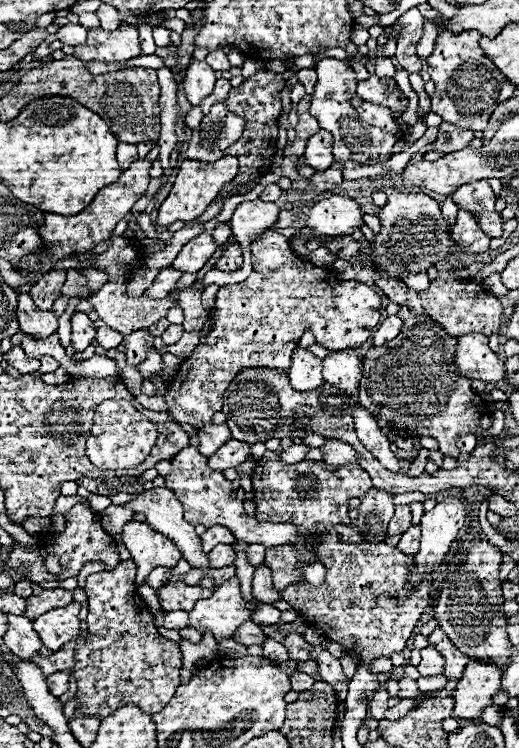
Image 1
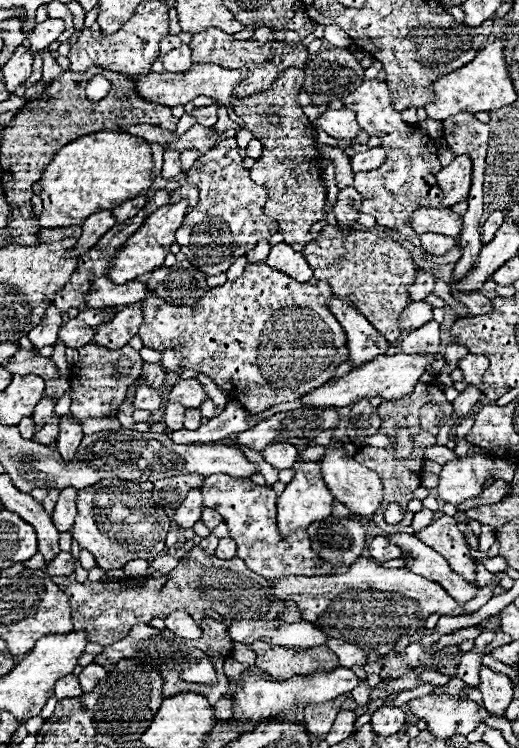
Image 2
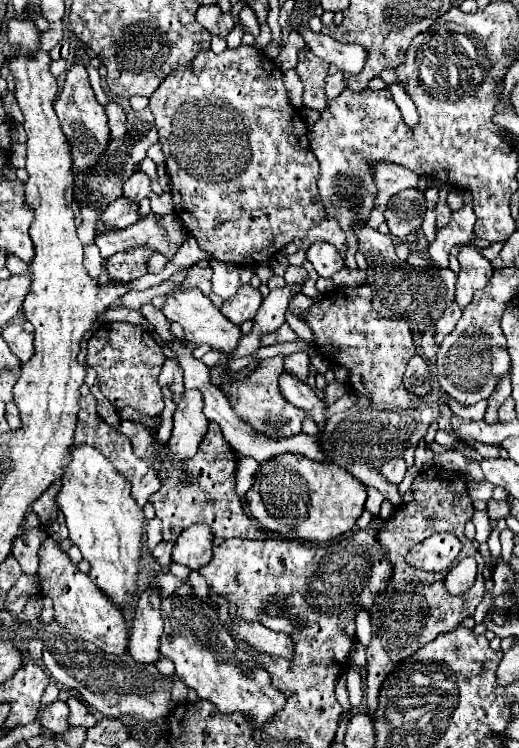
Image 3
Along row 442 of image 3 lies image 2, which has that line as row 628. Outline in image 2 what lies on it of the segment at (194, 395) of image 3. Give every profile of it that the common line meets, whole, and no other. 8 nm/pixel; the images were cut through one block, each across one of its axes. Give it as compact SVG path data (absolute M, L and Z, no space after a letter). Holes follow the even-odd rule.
M174 610L172 614L168 614L168 618L164 618L164 624L168 630L172 630L174 634L188 638L188 640L196 640L202 634L198 624L190 618L190 614L186 610Z

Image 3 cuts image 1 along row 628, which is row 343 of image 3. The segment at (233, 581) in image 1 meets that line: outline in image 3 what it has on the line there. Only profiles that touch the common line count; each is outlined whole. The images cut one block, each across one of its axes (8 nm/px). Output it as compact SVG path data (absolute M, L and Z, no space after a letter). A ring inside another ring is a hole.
M180 286L172 288L166 296L162 312L170 322L178 322L184 328L186 340L190 340L194 344L208 344L214 350L222 350L226 354L236 348L236 344L242 336L240 328L236 324L232 324L228 318L224 318L222 312L210 302L210 298L204 296L198 288L192 288L192 290L182 290Z

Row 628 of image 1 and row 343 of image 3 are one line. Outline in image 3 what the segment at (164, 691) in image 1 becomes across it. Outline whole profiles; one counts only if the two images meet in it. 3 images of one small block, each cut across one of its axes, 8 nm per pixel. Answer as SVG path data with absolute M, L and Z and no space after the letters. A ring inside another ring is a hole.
M106 322L88 340L86 364L96 370L102 394L116 410L128 406L144 418L158 418L164 410L162 390L158 386L158 374L164 360L166 356L152 334L130 322Z

